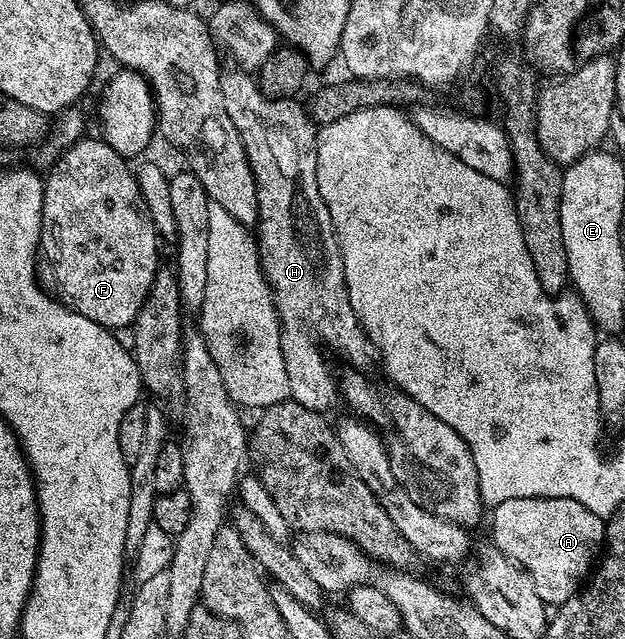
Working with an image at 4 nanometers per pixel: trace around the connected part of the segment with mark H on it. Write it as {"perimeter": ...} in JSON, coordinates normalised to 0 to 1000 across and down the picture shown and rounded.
{"perimeter":[[[384,106],[362,108],[354,117],[354,136],[357,138],[357,163],[363,169],[363,182],[370,182],[370,194],[376,194],[376,200],[382,207],[382,213],[392,227],[395,238],[395,250],[402,257],[402,269],[408,275],[408,288],[411,290],[411,352],[408,355],[410,382],[414,387],[416,410],[419,426],[424,429],[426,440],[430,441],[432,451],[437,452],[437,468],[440,469],[440,482],[443,493],[450,502],[450,543],[453,545],[453,563],[459,570],[459,595],[462,596],[462,615],[467,628],[485,632],[485,638],[498,638],[515,645],[526,645],[538,629],[542,629],[542,598],[538,590],[526,587],[526,579],[520,574],[520,567],[514,562],[514,548],[507,543],[507,534],[515,529],[523,540],[533,548],[541,548],[552,560],[560,560],[560,568],[578,570],[584,560],[584,552],[592,552],[594,537],[590,527],[584,523],[584,516],[578,512],[578,504],[568,495],[568,488],[562,482],[562,469],[558,459],[552,449],[552,421],[549,419],[549,401],[546,390],[539,380],[539,365],[530,351],[530,332],[523,332],[523,319],[517,319],[517,307],[510,300],[510,282],[507,280],[507,207],[509,199],[494,180],[493,171],[486,164],[480,166],[480,158],[466,153],[429,153],[418,142],[411,131],[411,124],[397,110]]]}

